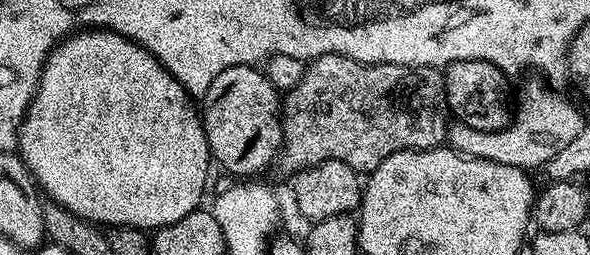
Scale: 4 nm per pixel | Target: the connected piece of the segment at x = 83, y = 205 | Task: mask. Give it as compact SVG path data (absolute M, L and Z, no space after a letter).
M85 29L72 33L52 49L46 63L43 64L43 73L39 77L35 98L31 100L27 116L19 127L17 152L35 178L38 188L50 200L73 211L73 215L83 217L100 227L126 227L140 231L154 231L169 223L177 223L177 219L185 219L185 215L200 208L204 204L203 192L207 189L207 172L210 171L211 165L213 166L201 113L187 88L148 49L111 29Z

